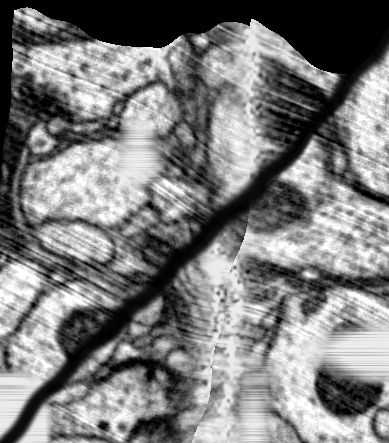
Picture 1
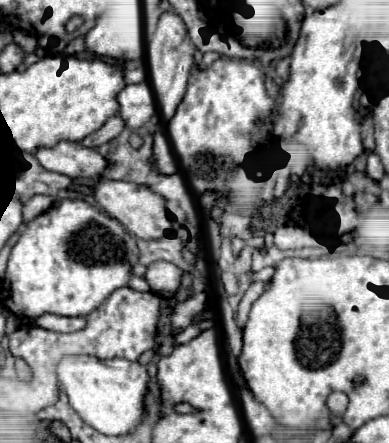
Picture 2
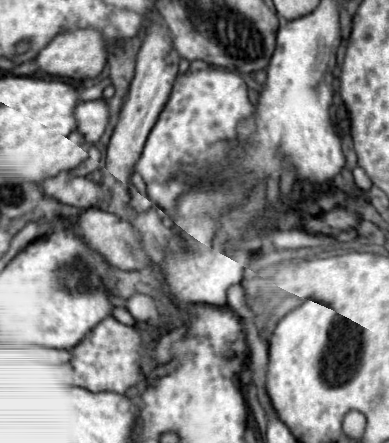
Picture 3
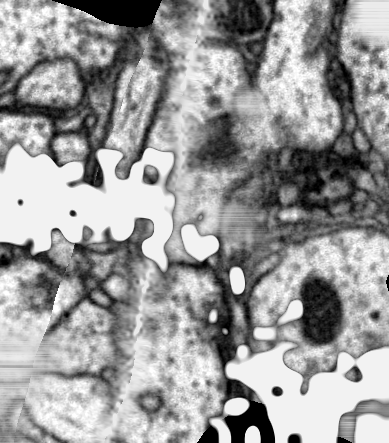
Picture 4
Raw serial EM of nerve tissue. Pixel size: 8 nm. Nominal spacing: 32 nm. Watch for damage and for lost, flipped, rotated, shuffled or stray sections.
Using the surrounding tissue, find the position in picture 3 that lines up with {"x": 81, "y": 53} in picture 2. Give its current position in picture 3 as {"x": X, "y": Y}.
{"x": 37, "y": 72}

